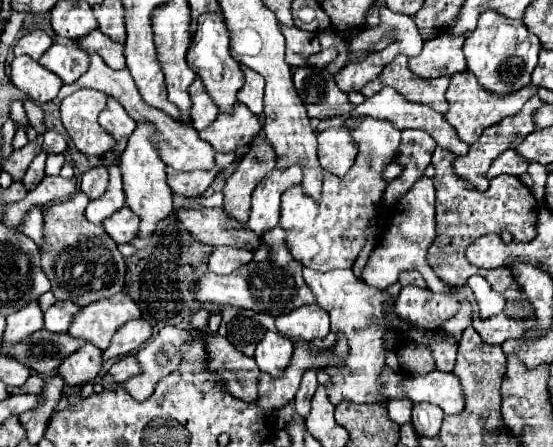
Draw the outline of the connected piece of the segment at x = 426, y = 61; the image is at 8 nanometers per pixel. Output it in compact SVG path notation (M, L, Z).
M468 33L464 35L438 35L424 43L420 55L410 57L410 69L420 77L440 77L466 71L466 57L462 45Z

